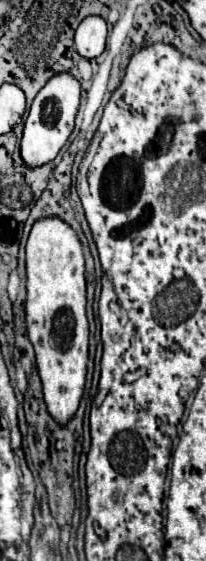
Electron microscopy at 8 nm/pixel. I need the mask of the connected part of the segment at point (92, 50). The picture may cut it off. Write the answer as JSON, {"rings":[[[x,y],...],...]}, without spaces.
{"rings":[[[89,16],[75,30],[75,50],[83,58],[97,58],[105,50],[105,38],[107,38],[105,20],[99,16]]]}

